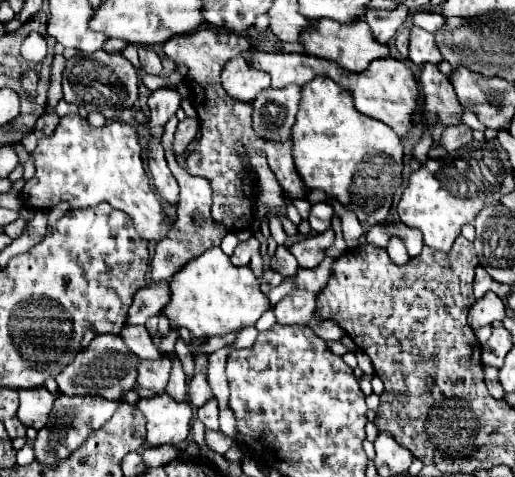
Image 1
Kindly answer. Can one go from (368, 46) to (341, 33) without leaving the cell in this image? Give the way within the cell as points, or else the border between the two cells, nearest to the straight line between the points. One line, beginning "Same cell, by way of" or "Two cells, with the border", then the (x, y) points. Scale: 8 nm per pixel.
Same cell, by way of (355, 37)

